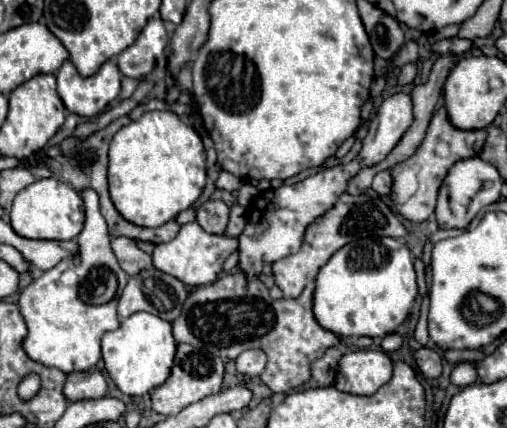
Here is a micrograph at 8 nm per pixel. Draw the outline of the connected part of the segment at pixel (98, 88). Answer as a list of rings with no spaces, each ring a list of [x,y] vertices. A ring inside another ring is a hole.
[[[66,60],[56,72],[56,80],[66,110],[70,114],[94,118],[120,94],[122,73],[116,68],[116,62],[108,60],[94,76],[84,78],[74,64]]]

